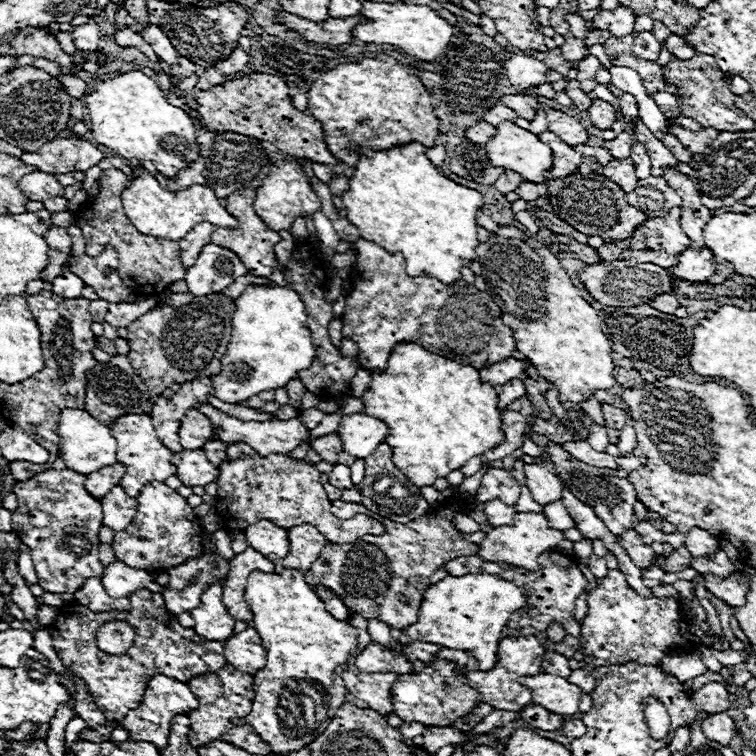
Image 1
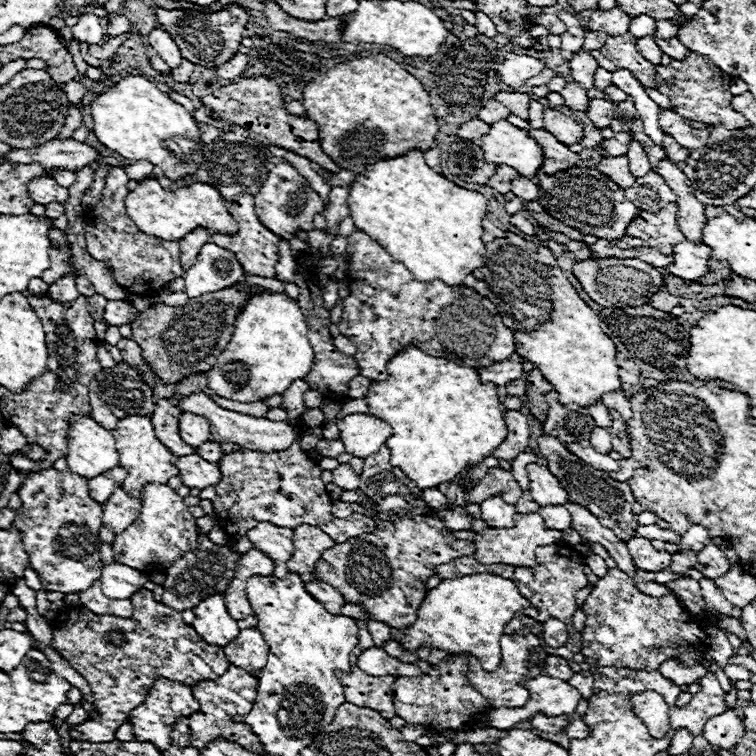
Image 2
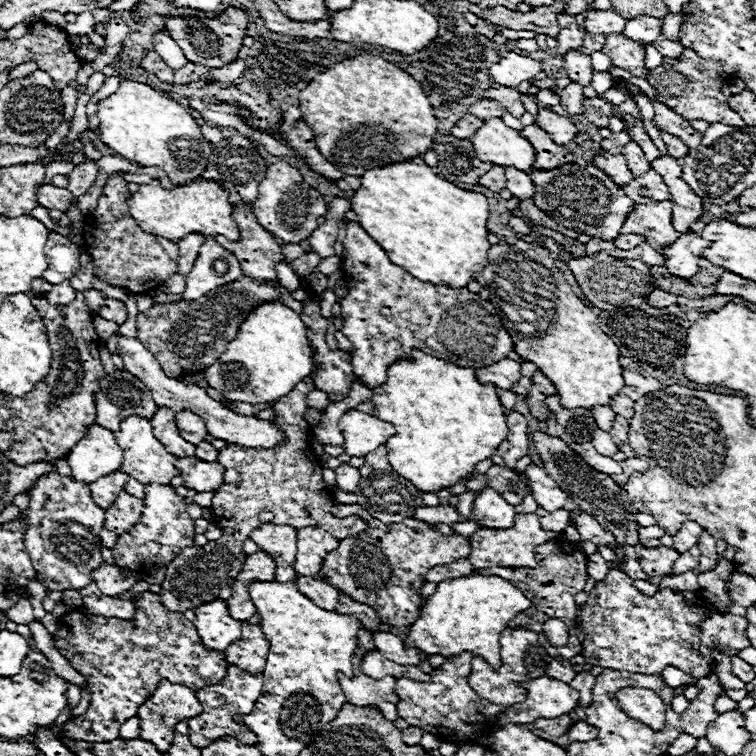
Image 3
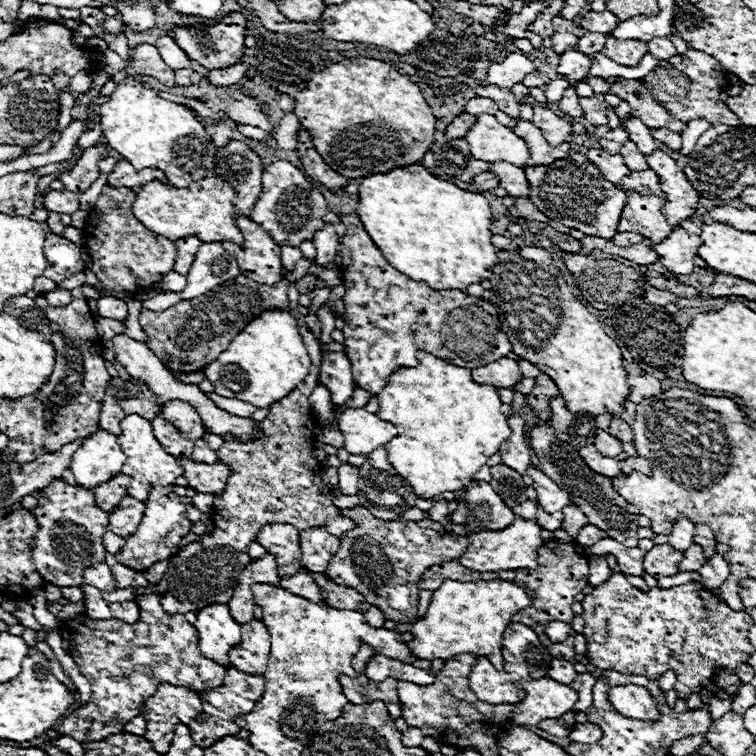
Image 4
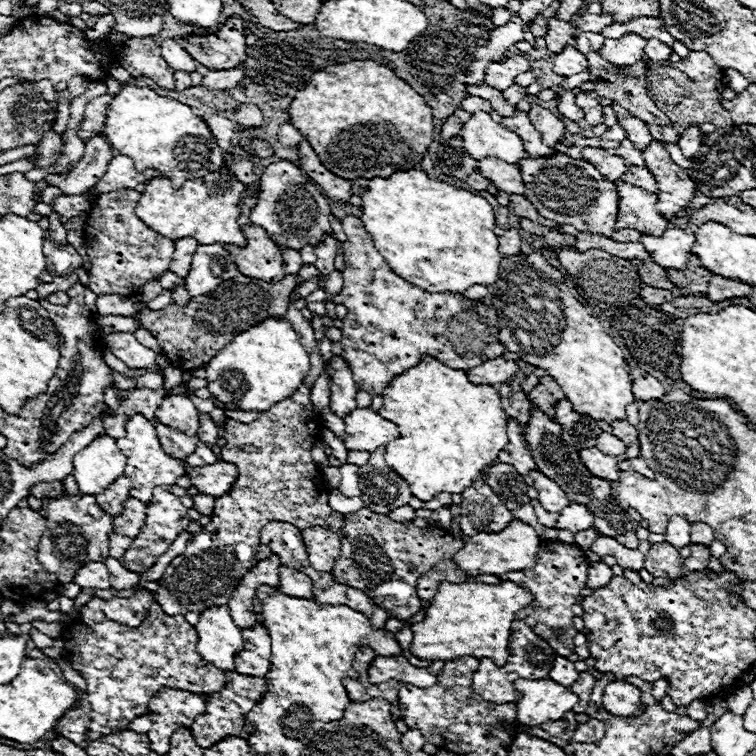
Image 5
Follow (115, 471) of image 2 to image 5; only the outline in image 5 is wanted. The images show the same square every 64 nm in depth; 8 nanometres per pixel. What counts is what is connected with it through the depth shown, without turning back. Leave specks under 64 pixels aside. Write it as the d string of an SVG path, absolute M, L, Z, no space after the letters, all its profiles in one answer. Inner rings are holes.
M120 476L116 478L102 494L96 496L98 500L98 506L108 512L110 516L116 516L122 506L124 506L124 500L130 496L130 488L132 488L132 480L128 476Z

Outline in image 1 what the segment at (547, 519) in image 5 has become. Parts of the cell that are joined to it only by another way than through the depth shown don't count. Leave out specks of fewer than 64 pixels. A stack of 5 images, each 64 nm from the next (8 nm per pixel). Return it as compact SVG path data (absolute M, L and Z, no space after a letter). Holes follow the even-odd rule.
M552 502L552 504L544 506L542 512L548 516L548 522L550 522L552 528L556 528L556 530L560 530L560 532L574 528L574 522L572 522L572 518L568 516L566 508L562 506L562 502Z

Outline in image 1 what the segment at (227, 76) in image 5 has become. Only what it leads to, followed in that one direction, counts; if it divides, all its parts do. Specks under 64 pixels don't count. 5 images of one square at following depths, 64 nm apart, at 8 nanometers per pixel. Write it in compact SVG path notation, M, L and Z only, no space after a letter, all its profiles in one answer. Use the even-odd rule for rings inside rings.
M236 48L222 64L220 64L220 72L224 76L230 76L230 74L236 74L240 72L248 62L248 54L242 50L242 48Z

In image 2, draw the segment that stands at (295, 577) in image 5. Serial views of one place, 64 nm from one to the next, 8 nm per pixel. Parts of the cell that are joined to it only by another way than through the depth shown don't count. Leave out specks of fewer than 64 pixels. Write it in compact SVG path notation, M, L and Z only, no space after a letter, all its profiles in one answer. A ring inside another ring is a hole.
M318 580L306 582L306 588L308 588L308 592L312 592L312 596L316 596L316 600L320 600L324 604L324 608L328 608L328 612L342 614L344 600L342 600L340 592L336 592L336 588L332 588L324 582L318 582Z

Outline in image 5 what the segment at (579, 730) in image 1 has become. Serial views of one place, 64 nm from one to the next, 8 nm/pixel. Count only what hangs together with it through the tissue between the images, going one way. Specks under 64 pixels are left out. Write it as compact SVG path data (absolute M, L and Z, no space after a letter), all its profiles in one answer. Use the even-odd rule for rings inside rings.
M588 720L584 724L578 724L574 736L570 738L570 742L582 742L582 744L592 744L602 740L604 736L604 724L600 724L598 720Z

